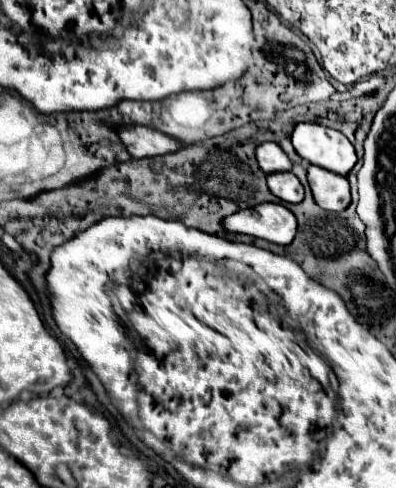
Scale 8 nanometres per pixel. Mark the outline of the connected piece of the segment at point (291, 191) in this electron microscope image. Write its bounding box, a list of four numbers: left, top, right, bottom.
[267,171,303,203]

